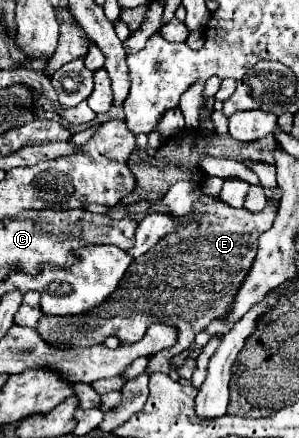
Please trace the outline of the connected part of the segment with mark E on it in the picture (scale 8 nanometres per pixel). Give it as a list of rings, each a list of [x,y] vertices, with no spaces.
[[[202,195],[196,203],[202,215],[190,221],[184,229],[166,235],[146,255],[132,261],[126,271],[124,287],[132,291],[126,301],[130,303],[104,303],[82,319],[74,317],[48,317],[38,323],[40,337],[54,347],[90,347],[102,343],[108,335],[116,335],[122,343],[140,341],[150,323],[170,323],[178,327],[178,343],[168,351],[154,355],[148,363],[148,371],[170,371],[170,357],[190,347],[196,333],[200,333],[212,319],[226,315],[232,297],[246,277],[252,259],[256,255],[258,237],[272,227],[278,205],[266,203],[262,211],[248,211],[244,207],[234,209],[222,201]]]

